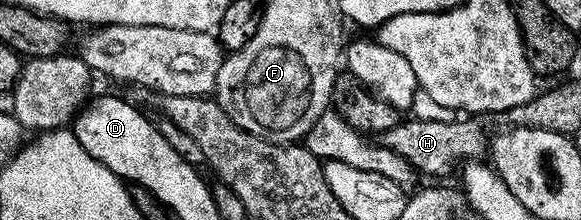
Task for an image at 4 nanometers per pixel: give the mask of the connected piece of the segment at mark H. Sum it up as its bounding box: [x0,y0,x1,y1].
[379,117,487,176]

